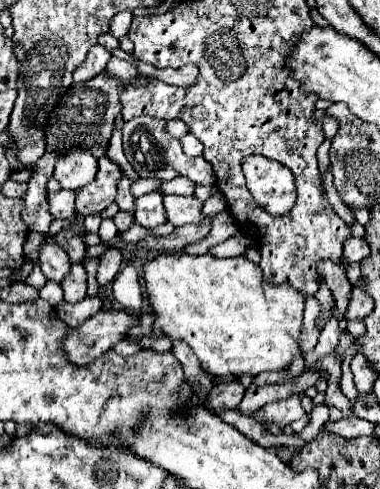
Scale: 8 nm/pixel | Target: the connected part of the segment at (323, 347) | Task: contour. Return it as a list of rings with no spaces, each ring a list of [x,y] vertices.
[[[332,309],[332,317],[330,317],[330,321],[326,323],[326,327],[324,327],[322,333],[320,333],[320,339],[318,339],[316,349],[304,357],[308,369],[314,369],[314,363],[316,363],[322,355],[326,355],[328,351],[336,349],[336,345],[338,345],[338,341],[340,341],[340,327],[338,327],[336,313],[334,313],[334,311],[336,311],[336,309]]]

